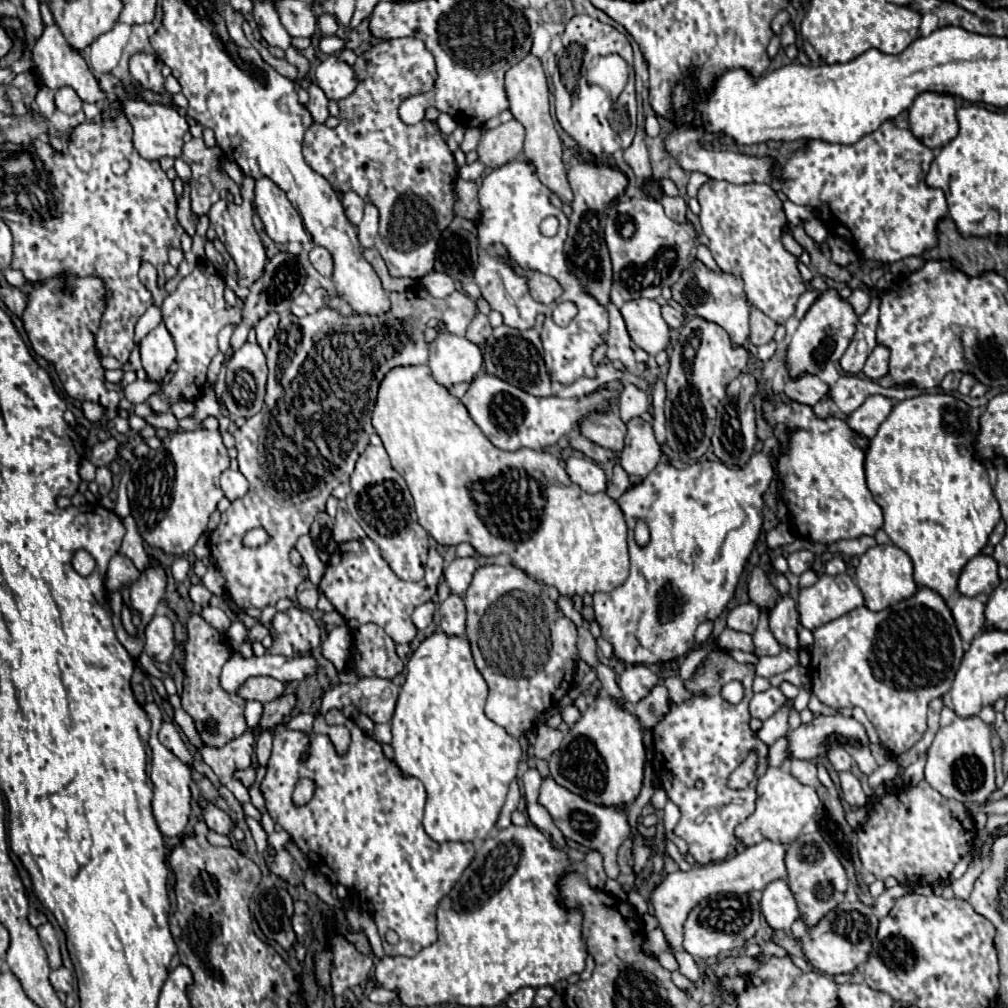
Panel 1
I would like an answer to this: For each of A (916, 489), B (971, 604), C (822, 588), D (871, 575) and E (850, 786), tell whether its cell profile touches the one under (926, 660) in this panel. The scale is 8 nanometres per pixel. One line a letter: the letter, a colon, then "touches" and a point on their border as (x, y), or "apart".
A: touches (935, 593)
B: touches (956, 625)
C: touches (838, 617)
D: touches (890, 605)
E: apart

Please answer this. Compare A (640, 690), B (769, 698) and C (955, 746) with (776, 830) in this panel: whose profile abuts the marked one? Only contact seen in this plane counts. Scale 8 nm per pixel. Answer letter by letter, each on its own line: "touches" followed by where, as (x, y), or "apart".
A: apart
B: apart
C: apart

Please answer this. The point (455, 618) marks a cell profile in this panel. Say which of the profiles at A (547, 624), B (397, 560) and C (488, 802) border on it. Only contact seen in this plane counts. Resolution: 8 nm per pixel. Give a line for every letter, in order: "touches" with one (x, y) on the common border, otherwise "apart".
A: touches (465, 614)
B: apart
C: touches (451, 634)

